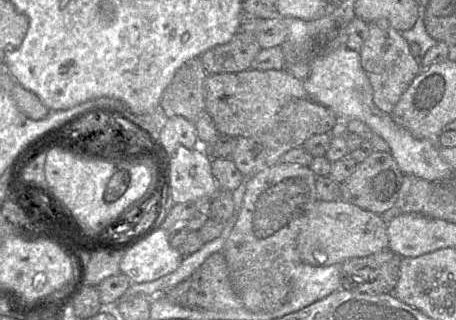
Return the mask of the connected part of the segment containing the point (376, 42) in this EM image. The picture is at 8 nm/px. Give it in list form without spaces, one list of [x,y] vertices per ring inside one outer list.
[[[368,23],[369,34],[359,54],[361,65],[373,89],[373,102],[386,114],[391,114],[402,94],[420,73],[420,64],[412,56],[410,45],[401,32],[391,26],[380,28],[376,23]]]

